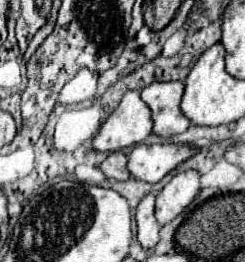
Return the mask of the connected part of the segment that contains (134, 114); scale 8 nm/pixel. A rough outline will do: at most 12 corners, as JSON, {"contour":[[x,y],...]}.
{"contour":[[127,92],[95,134],[117,152],[151,134],[151,110]]}

